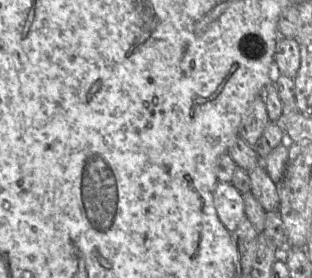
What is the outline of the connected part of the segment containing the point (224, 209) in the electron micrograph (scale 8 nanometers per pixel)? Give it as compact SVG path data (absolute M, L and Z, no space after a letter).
M216 182L213 203L217 216L224 227L232 233L245 217L242 194L230 182Z

